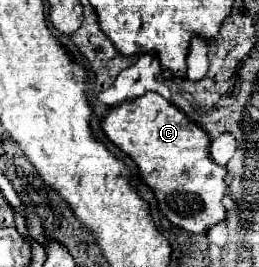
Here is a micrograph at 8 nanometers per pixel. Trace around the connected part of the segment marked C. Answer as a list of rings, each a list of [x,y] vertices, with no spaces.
[[[145,93],[139,99],[117,105],[103,119],[103,131],[115,145],[133,157],[143,181],[155,191],[159,209],[173,225],[205,235],[213,225],[225,221],[221,199],[227,193],[227,169],[209,157],[211,139],[205,129],[169,99],[159,93]]]

